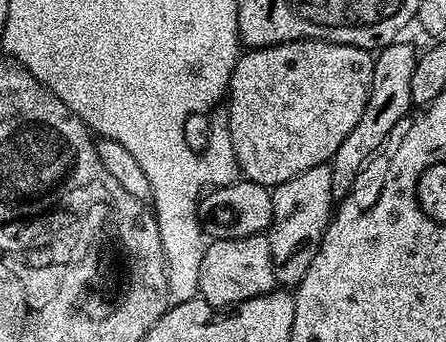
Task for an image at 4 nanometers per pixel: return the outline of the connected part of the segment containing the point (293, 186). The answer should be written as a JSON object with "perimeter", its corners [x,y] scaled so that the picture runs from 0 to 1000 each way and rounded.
{"perimeter":[[[738,480],[691,488],[691,500],[673,500],[673,512],[612,544],[605,579],[610,652],[601,673],[601,702],[614,772],[614,819],[632,839],[666,839],[682,804],[691,804],[691,781],[753,608]]]}

